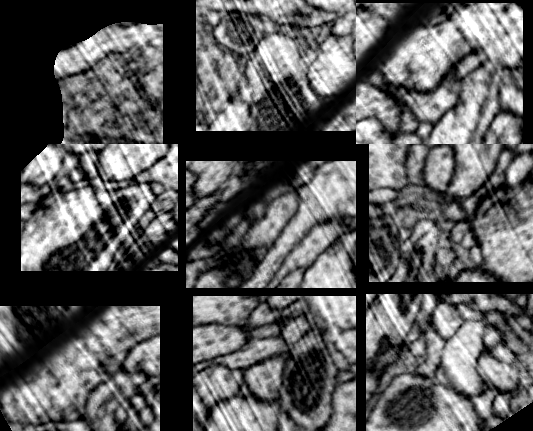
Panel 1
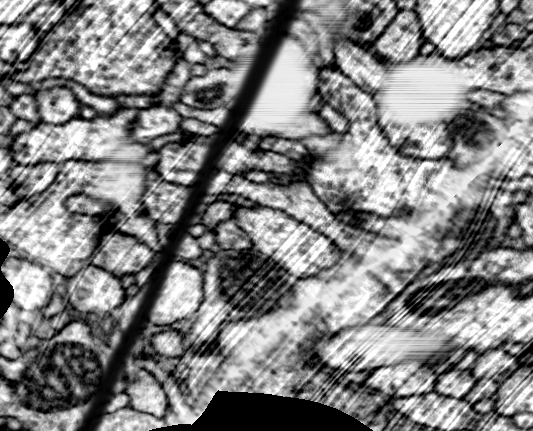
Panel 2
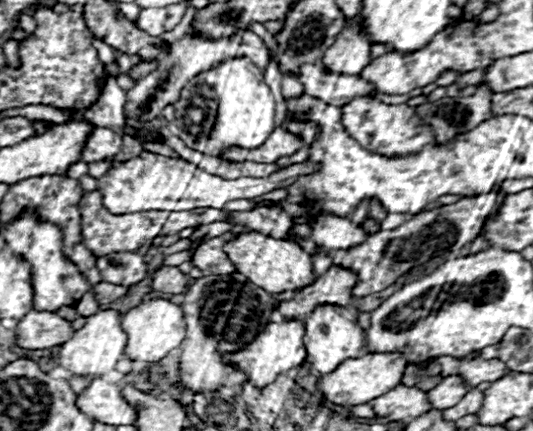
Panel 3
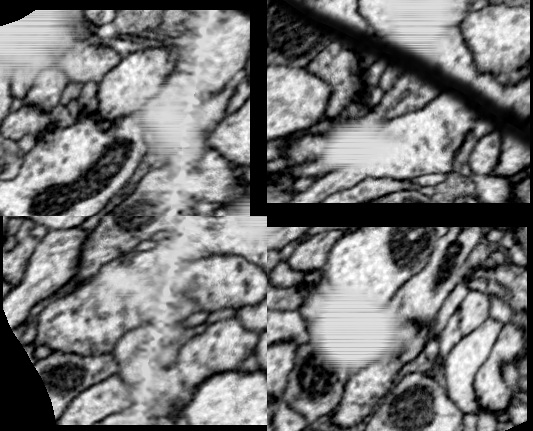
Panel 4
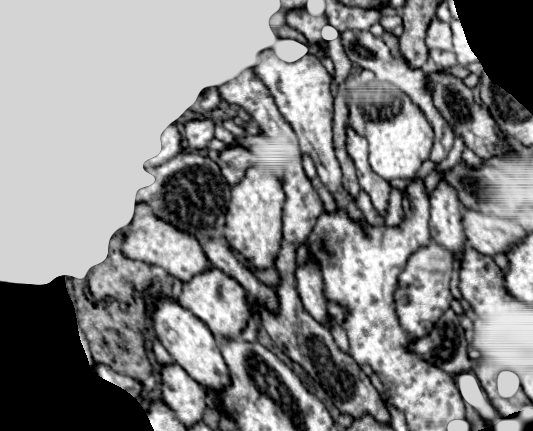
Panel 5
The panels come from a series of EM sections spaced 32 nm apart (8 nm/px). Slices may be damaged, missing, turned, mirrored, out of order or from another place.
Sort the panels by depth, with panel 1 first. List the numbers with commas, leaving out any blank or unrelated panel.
1, 4, 3, 5, 2

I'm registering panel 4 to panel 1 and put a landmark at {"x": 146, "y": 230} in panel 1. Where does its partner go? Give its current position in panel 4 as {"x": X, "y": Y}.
{"x": 138, "y": 186}

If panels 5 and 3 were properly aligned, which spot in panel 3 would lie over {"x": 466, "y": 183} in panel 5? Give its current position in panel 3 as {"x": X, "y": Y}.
{"x": 300, "y": 43}

